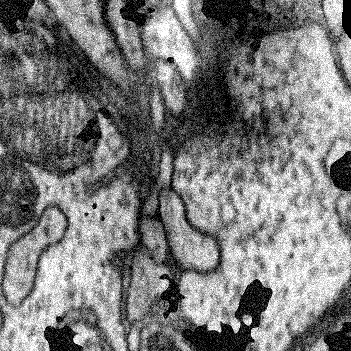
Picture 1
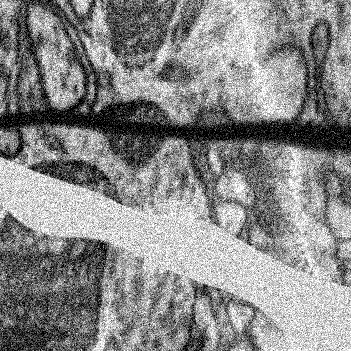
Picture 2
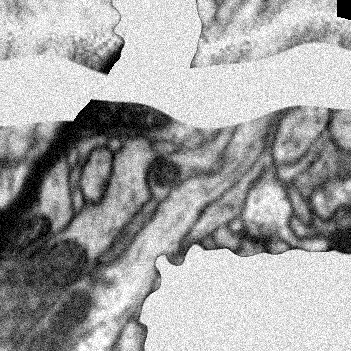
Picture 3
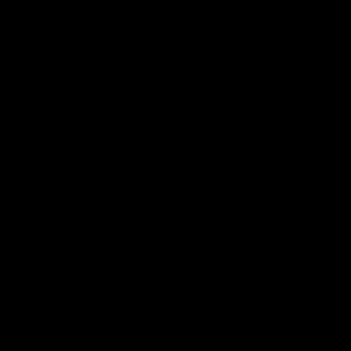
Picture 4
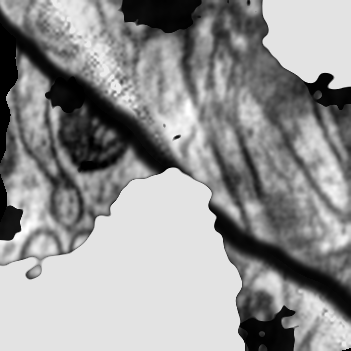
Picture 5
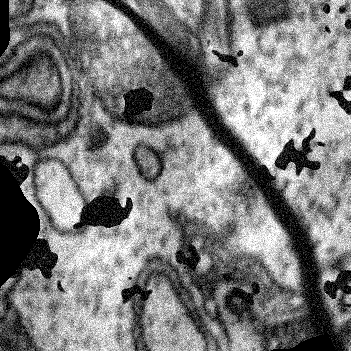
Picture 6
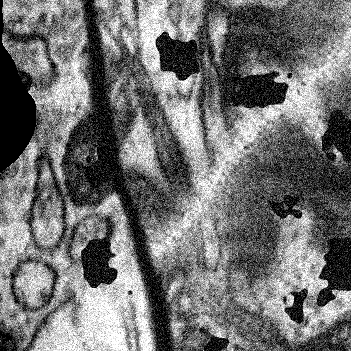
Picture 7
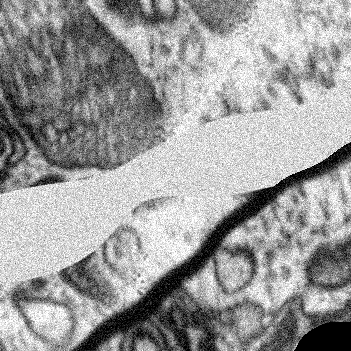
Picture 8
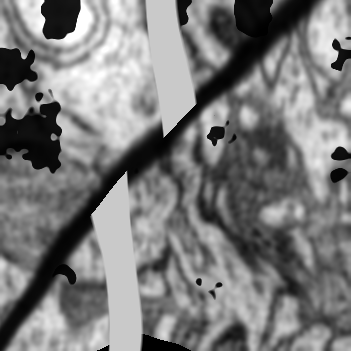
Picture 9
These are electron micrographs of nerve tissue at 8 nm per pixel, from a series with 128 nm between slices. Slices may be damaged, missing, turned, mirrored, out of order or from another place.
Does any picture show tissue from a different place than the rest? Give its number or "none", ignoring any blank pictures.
3

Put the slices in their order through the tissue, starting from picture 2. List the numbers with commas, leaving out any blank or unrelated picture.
2, 9, 5, 7, 1, 6, 8

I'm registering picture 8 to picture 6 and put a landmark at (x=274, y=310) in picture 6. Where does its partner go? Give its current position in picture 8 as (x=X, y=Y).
(x=248, y=342)

